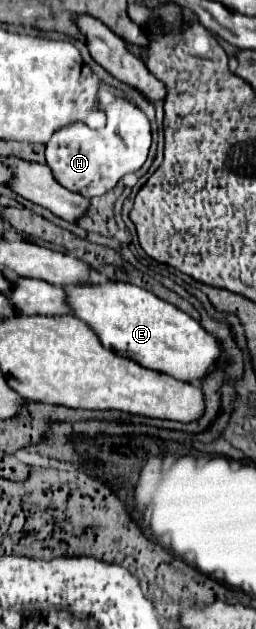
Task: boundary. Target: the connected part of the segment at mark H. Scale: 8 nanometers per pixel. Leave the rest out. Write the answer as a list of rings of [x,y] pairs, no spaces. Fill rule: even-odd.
[[[112,98],[100,106],[104,106],[108,116],[104,130],[90,130],[80,124],[66,126],[64,130],[58,130],[46,146],[46,164],[50,166],[54,178],[64,188],[78,192],[84,198],[110,192],[124,174],[136,172],[146,162],[150,148],[150,122],[134,102]]]

